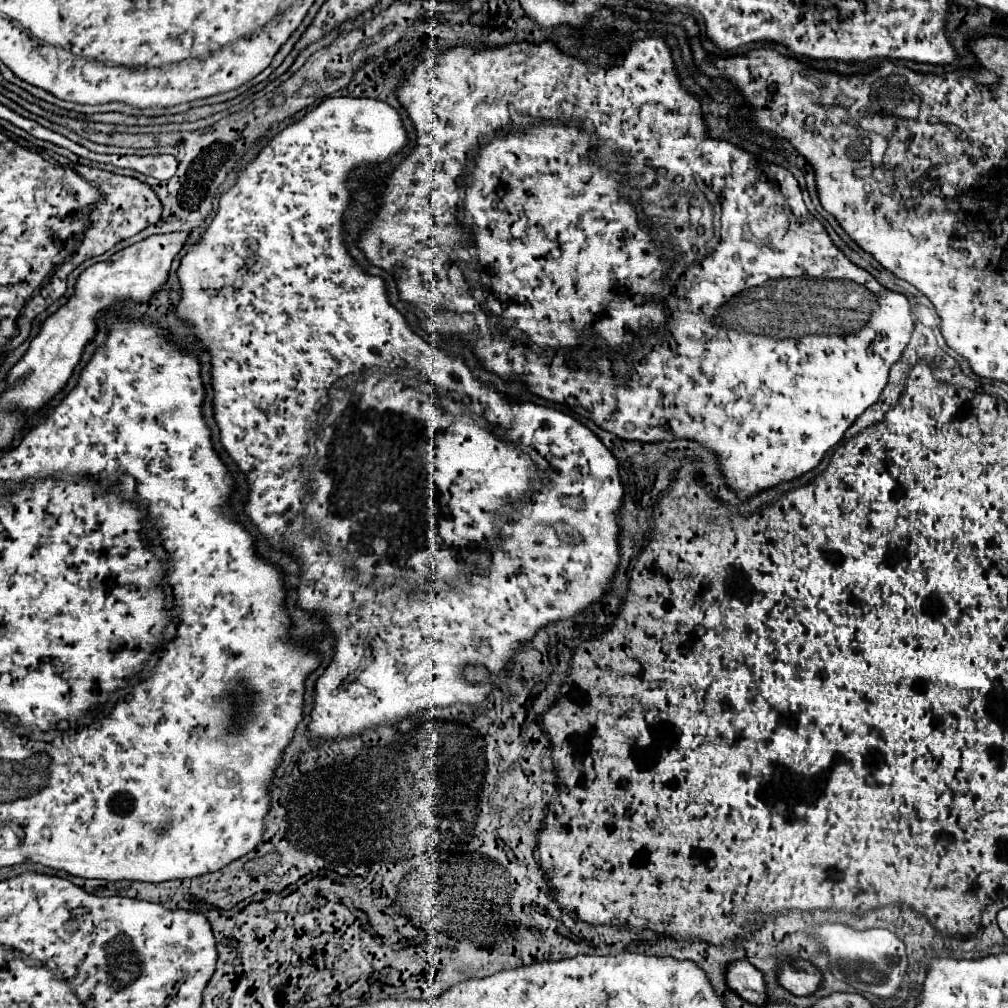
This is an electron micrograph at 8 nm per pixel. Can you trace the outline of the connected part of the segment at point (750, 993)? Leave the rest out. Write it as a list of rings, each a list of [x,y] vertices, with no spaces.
[[[735,960],[733,964],[729,964],[725,970],[725,982],[727,982],[727,988],[737,996],[741,996],[743,1000],[755,1006],[765,1004],[767,992],[765,992],[763,974],[749,962]]]

